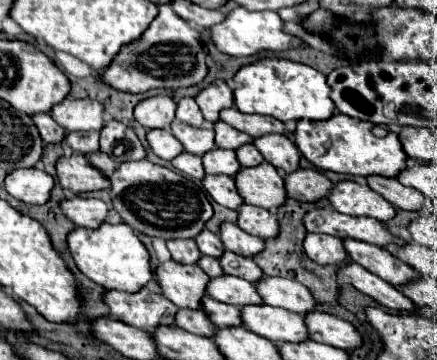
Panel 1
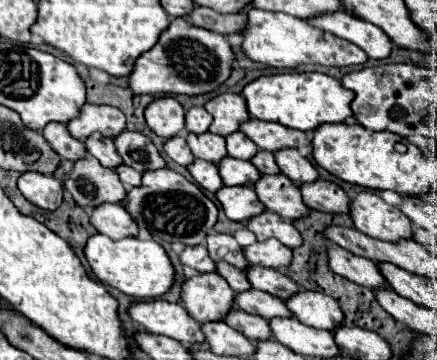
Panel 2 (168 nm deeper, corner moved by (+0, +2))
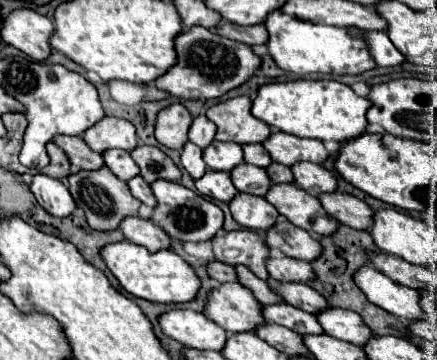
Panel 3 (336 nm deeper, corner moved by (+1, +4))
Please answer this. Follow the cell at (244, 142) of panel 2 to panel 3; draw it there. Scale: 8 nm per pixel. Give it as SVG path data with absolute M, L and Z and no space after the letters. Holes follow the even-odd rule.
M245 144L243 152L245 152L245 162L249 162L253 166L267 168L273 162L271 156L269 156L269 152L261 144Z

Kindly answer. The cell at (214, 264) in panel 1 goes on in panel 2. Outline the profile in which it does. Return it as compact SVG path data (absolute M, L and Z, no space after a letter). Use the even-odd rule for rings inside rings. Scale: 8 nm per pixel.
M216 262L216 272L228 282L228 286L234 290L234 292L240 292L240 290L246 290L250 288L248 286L248 280L244 278L244 272L230 266L228 262Z

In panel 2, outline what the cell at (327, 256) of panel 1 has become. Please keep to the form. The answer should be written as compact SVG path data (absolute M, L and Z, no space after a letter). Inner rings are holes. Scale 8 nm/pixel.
M328 242L326 256L328 256L328 266L336 274L340 274L340 276L344 276L360 286L368 286L370 290L386 286L386 280L382 278L380 270L368 258L360 258L334 242Z

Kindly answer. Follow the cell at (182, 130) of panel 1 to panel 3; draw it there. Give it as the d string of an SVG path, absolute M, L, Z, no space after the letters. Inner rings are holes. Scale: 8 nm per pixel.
M217 142L203 150L203 160L209 170L231 172L235 166L243 164L243 148L239 144L223 144Z

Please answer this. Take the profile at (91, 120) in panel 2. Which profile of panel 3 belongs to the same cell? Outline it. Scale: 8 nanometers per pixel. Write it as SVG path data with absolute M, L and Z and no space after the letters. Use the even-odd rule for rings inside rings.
M105 116L99 124L95 124L95 128L89 128L83 134L83 140L91 150L99 154L111 148L119 148L125 152L131 152L133 148L137 148L135 126L127 120L111 118L111 116Z

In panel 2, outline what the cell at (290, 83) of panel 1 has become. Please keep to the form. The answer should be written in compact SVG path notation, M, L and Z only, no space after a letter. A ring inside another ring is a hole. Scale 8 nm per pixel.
M278 72L260 76L244 86L242 96L252 118L280 122L302 132L314 130L324 122L344 122L352 116L352 92L344 90L338 80L322 72Z

